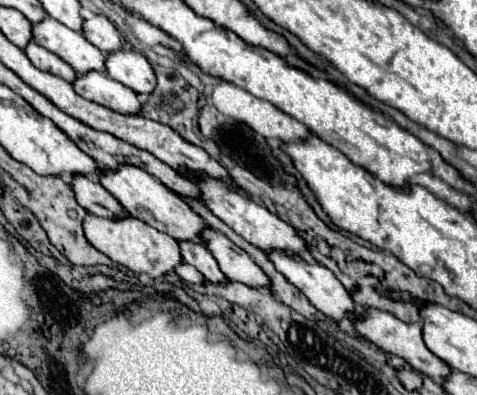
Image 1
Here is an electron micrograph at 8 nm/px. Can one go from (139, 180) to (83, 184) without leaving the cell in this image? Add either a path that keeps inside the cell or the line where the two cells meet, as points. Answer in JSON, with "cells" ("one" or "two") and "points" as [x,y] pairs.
{"cells":"two","points":[[97,175],[99,183],[123,205],[124,212],[127,212],[128,216]]}

